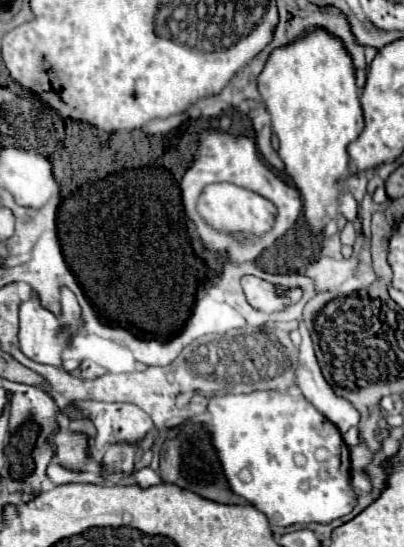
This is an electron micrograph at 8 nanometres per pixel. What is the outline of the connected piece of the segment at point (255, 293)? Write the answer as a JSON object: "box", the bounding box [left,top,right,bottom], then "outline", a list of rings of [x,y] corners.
{"box":[242,277,300,311],"outline":[[[244,277],[242,279],[242,287],[244,287],[244,293],[248,297],[248,301],[256,307],[256,309],[262,309],[262,311],[278,311],[290,303],[296,303],[300,299],[300,289],[294,289],[294,291],[288,291],[284,297],[276,297],[272,285],[256,279],[256,277]]]}

